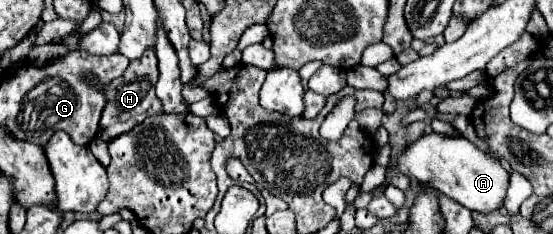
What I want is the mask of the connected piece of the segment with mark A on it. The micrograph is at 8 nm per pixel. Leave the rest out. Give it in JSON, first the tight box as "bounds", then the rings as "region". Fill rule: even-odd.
{"bounds":[389,132,509,212],"region":[[[437,132],[423,134],[413,144],[405,146],[393,168],[389,172],[399,172],[405,176],[413,176],[419,182],[425,182],[439,192],[447,194],[451,200],[463,204],[473,212],[491,212],[497,210],[501,200],[505,198],[509,174],[503,170],[499,160],[481,152],[473,142],[463,136],[443,136]]]}

